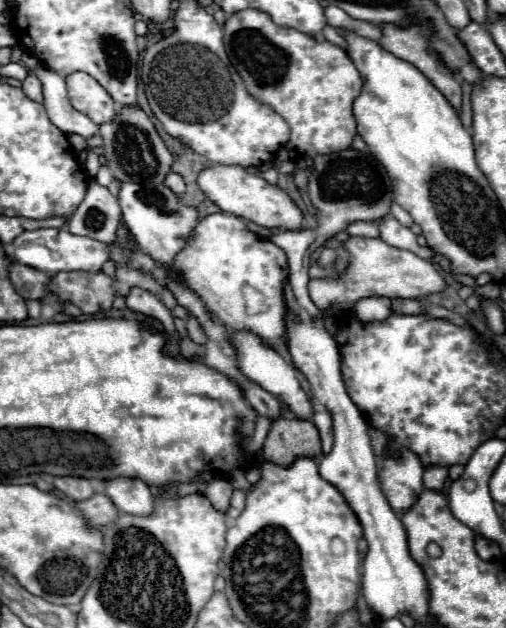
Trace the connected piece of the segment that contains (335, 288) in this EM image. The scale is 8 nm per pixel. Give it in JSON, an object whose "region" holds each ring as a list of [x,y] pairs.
{"region":[[[350,238],[344,242],[350,252],[349,265],[337,279],[311,279],[310,298],[318,308],[330,308],[334,304],[336,310],[352,310],[354,302],[362,298],[362,294],[382,294],[388,298],[420,298],[434,292],[442,292],[446,288],[444,276],[434,268],[430,260],[416,256],[410,250],[400,250],[388,246],[380,238]]]}

